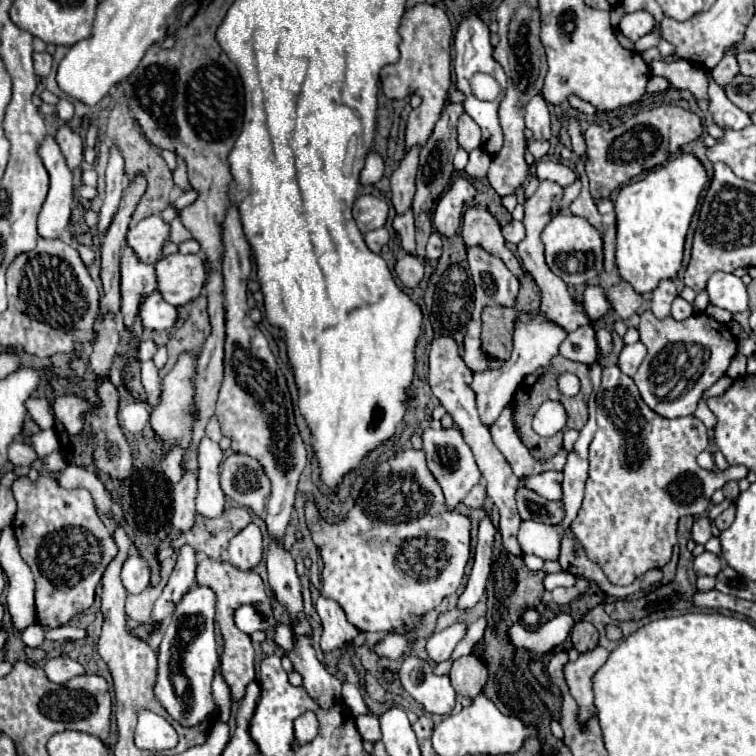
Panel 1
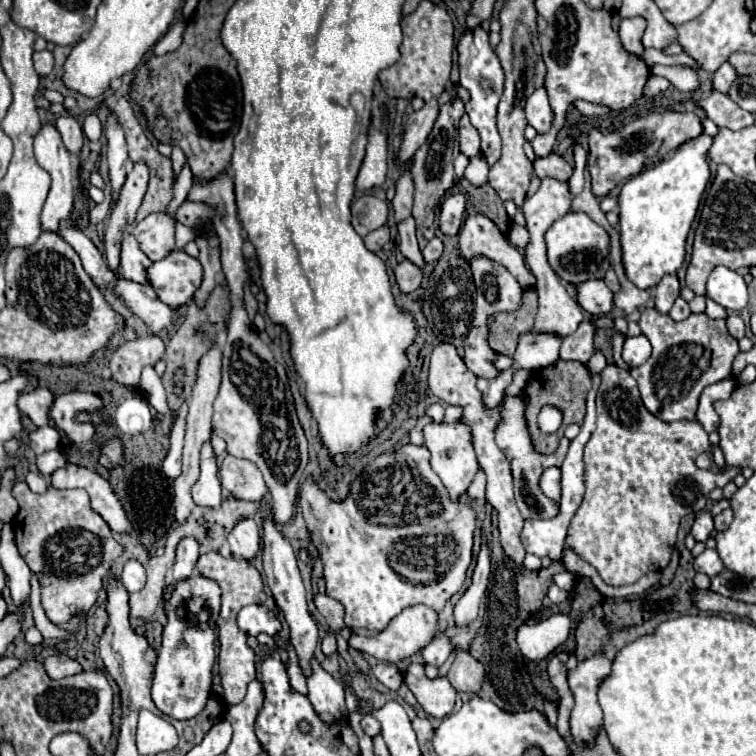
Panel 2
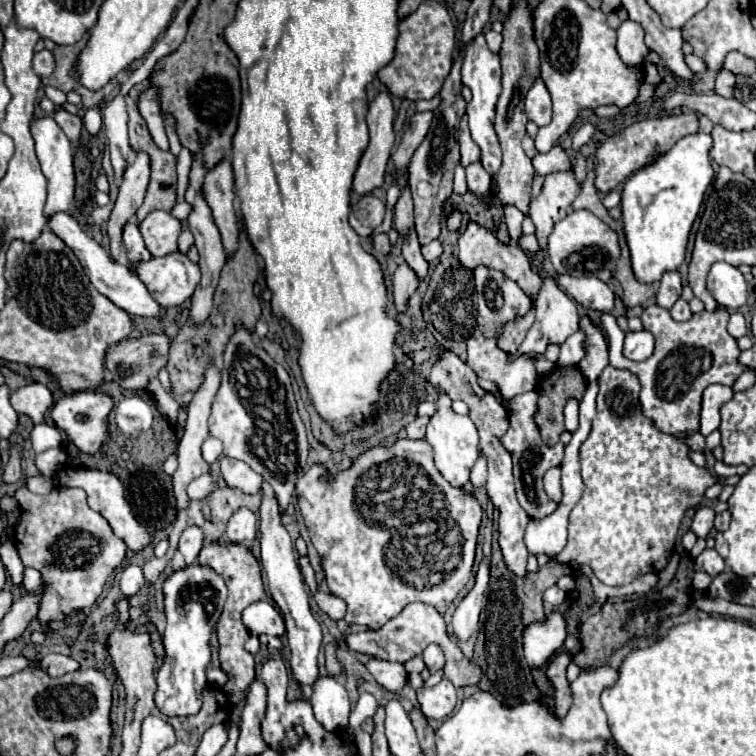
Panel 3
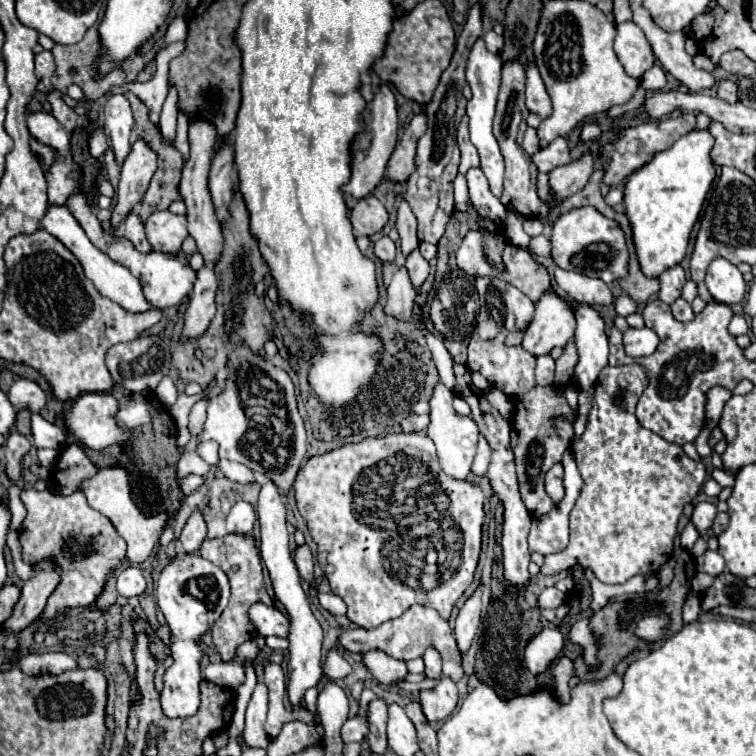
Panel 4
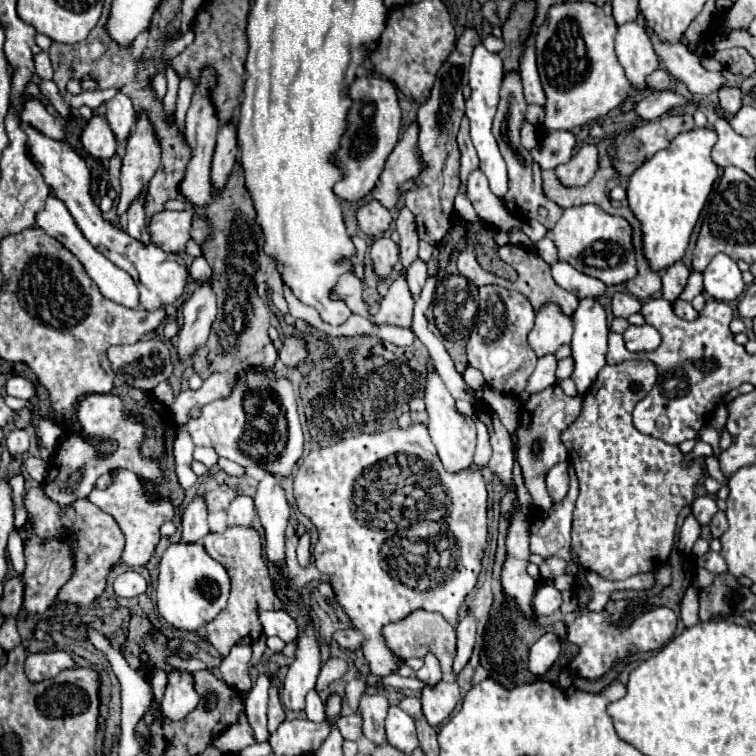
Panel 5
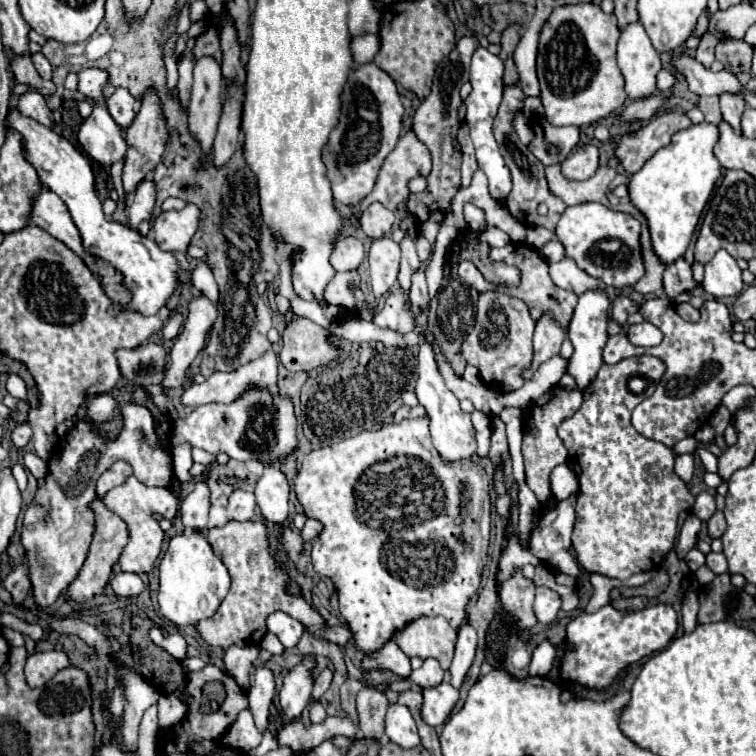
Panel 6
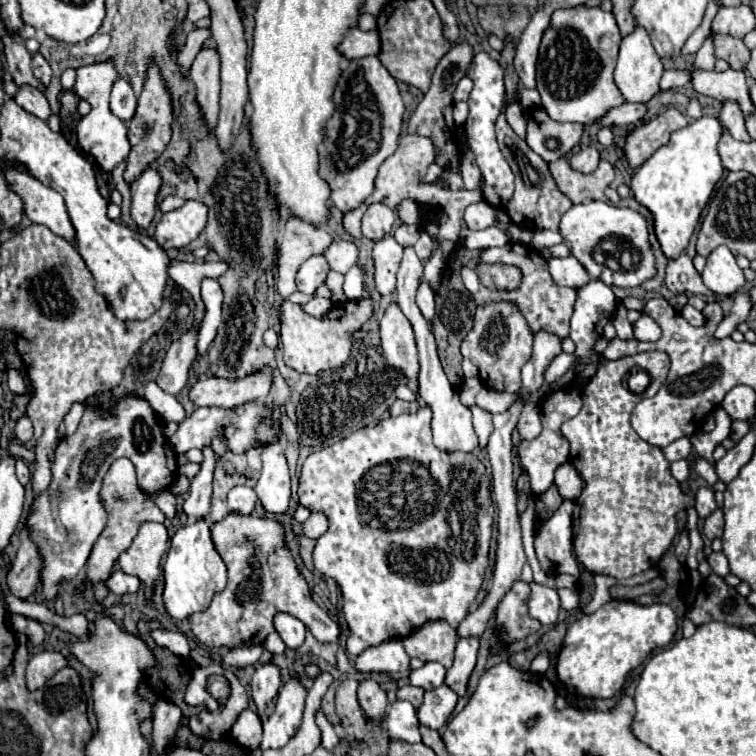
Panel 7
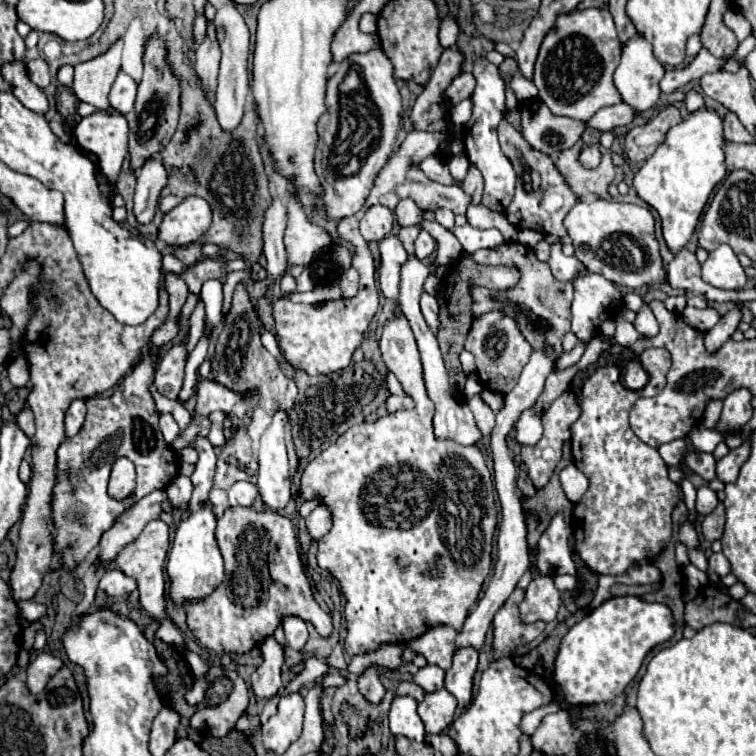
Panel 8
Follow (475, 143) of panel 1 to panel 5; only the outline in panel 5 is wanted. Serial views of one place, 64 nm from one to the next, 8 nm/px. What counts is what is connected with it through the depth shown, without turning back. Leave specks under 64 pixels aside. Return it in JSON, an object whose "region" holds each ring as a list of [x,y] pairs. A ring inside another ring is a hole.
{"region":[[[462,118],[460,132],[458,132],[458,146],[460,146],[460,152],[462,152],[460,180],[466,184],[468,174],[470,174],[472,170],[476,170],[476,168],[478,168],[478,156],[476,156],[476,150],[474,150],[474,146],[472,146],[470,132],[468,132],[468,118]]]}

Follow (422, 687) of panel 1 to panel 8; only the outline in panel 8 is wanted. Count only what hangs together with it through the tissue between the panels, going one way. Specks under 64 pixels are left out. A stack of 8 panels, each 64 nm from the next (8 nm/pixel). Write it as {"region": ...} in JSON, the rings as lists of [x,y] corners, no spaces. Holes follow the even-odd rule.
{"region":[[[446,688],[426,694],[426,698],[418,704],[418,714],[428,734],[444,732],[452,724],[454,712],[456,712],[456,698],[452,698],[452,694],[448,694]]]}

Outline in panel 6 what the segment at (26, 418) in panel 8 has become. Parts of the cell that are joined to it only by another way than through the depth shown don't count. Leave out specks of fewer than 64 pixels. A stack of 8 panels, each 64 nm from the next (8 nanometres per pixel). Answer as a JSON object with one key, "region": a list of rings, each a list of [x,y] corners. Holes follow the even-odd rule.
{"region":[[[24,422],[24,424],[16,424],[16,428],[12,430],[12,442],[16,448],[24,448],[32,438],[32,428]]]}

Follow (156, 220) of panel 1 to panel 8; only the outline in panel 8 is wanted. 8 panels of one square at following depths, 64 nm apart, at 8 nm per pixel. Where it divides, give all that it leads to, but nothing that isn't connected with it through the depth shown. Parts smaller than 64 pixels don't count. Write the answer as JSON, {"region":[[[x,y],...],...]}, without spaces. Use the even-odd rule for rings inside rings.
{"region":[[[200,196],[184,198],[174,210],[170,210],[160,228],[158,238],[168,246],[186,246],[196,242],[212,224],[212,210]]]}

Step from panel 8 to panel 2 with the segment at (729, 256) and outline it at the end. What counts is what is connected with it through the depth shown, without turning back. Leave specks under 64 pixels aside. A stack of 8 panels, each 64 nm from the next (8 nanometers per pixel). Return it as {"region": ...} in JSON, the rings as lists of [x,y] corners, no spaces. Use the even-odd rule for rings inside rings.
{"region":[[[716,266],[712,270],[706,284],[706,294],[726,310],[740,312],[748,304],[744,278],[726,266]]]}

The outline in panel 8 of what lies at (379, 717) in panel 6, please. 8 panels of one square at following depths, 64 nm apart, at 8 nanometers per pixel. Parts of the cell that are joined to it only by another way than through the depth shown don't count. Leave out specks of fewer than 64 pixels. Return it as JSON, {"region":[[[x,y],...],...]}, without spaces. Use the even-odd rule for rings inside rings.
{"region":[[[368,666],[360,676],[358,676],[358,686],[364,698],[370,702],[380,702],[386,690],[382,690],[382,682],[378,678],[378,666]]]}

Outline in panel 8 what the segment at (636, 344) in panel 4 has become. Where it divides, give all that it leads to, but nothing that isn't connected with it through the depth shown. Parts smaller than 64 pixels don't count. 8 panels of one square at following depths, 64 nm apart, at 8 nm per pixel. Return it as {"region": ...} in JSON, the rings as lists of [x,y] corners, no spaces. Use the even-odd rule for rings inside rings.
{"region":[[[644,304],[644,306],[638,310],[636,320],[634,320],[634,326],[636,326],[636,330],[640,332],[640,336],[646,336],[646,338],[650,338],[650,336],[654,336],[654,334],[658,332],[656,316],[652,314],[652,310],[650,310],[648,304]]]}

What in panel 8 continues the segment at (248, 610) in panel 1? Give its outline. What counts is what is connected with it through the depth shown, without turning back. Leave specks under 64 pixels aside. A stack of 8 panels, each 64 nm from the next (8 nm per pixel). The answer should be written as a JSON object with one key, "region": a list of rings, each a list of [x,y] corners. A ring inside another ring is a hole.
{"region":[[[288,616],[284,620],[284,634],[286,634],[286,644],[294,650],[302,650],[306,640],[308,640],[308,630],[306,622],[298,616]]]}

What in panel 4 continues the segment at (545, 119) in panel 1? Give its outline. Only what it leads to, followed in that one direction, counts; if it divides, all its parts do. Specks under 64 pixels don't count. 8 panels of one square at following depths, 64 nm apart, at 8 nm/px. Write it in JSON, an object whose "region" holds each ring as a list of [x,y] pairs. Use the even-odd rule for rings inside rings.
{"region":[[[534,62],[526,66],[526,106],[530,112],[536,112],[540,118],[546,118],[552,112],[548,92]]]}

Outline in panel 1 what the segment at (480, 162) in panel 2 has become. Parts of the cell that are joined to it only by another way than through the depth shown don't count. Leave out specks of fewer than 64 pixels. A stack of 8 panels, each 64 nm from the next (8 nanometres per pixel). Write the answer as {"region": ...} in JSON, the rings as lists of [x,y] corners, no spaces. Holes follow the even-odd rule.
{"region":[[[484,148],[472,150],[470,160],[468,160],[466,168],[464,168],[464,174],[468,178],[484,178],[486,172],[488,172],[490,162],[492,162],[492,158],[488,158],[488,154],[484,154]]]}

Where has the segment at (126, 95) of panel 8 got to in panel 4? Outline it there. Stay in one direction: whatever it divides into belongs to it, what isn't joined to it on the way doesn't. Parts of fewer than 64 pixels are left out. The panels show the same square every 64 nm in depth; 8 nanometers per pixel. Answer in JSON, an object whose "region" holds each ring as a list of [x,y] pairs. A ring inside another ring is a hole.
{"region":[[[122,94],[110,96],[104,104],[104,128],[108,130],[118,166],[128,156],[128,146],[132,140],[132,126],[134,126],[134,116],[132,116],[130,102]]]}

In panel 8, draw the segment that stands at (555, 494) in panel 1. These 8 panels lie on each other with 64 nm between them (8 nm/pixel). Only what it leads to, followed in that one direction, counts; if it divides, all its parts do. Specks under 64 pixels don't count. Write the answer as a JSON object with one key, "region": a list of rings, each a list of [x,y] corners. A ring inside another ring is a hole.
{"region":[[[568,464],[568,466],[560,472],[560,482],[562,482],[562,488],[564,488],[568,500],[574,502],[574,504],[586,494],[586,490],[588,490],[588,486],[590,486],[588,476],[586,476],[582,470],[578,470],[574,464]]]}

